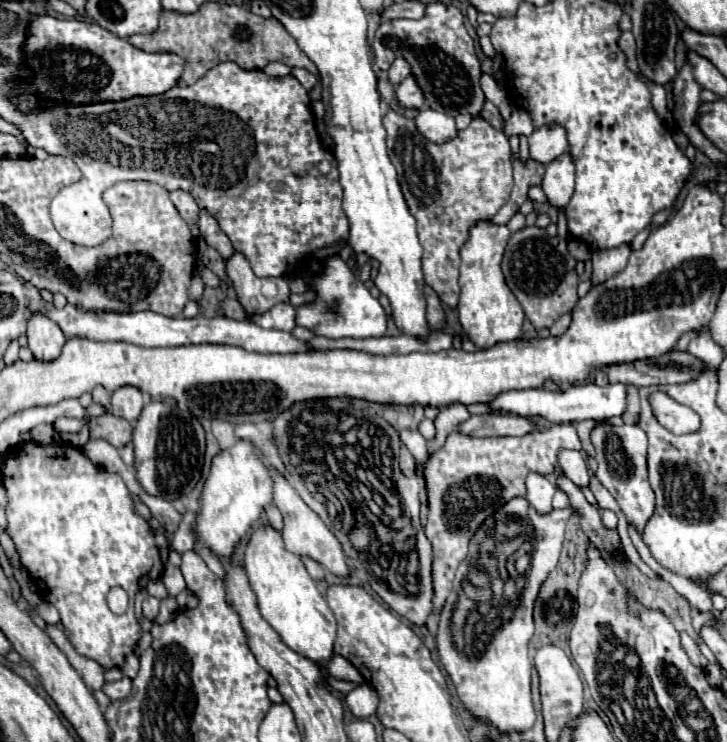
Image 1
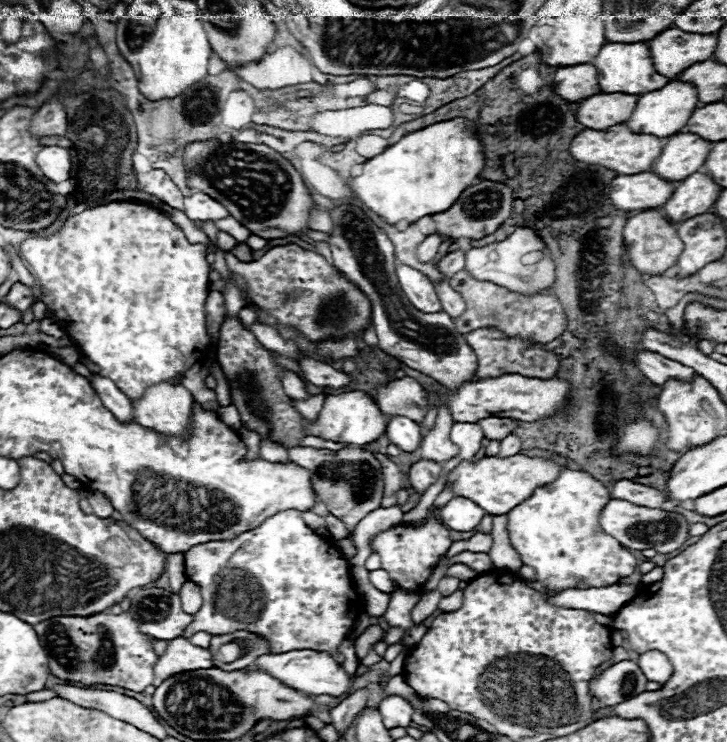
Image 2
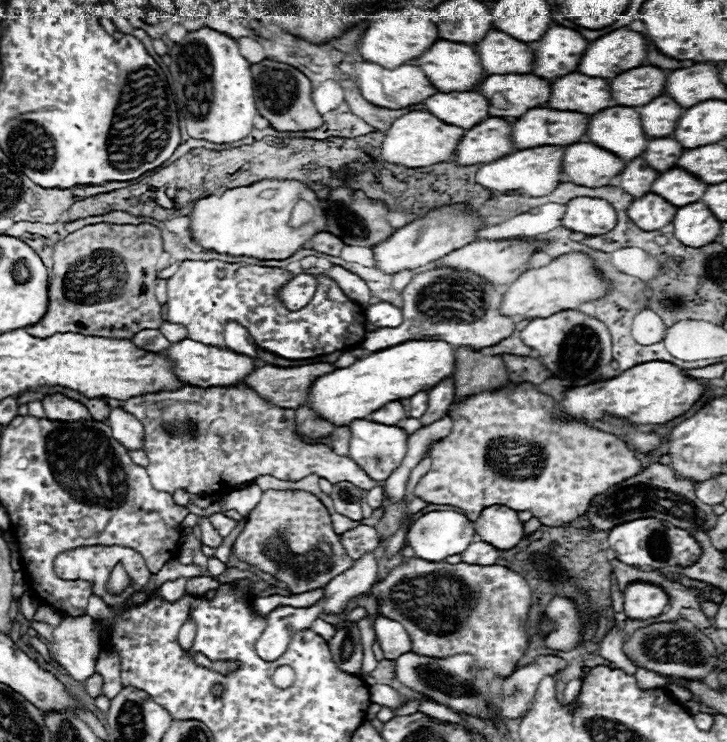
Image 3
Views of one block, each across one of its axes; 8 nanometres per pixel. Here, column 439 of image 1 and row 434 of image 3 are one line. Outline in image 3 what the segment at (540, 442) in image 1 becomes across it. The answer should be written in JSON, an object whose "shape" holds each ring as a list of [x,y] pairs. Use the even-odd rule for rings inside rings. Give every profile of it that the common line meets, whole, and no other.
{"shape":[[[518,384],[516,390],[508,390],[508,388],[502,388],[498,392],[482,392],[482,396],[472,396],[470,400],[464,400],[462,404],[458,404],[452,412],[450,412],[450,418],[454,420],[454,428],[450,432],[450,436],[442,438],[440,442],[434,444],[432,452],[430,452],[430,458],[432,458],[432,466],[430,470],[420,478],[420,482],[416,484],[414,488],[414,496],[430,502],[430,504],[450,504],[450,506],[456,506],[456,508],[462,508],[462,512],[474,522],[480,512],[488,506],[494,506],[494,504],[502,504],[502,506],[508,506],[516,512],[520,510],[530,510],[542,524],[546,526],[564,526],[568,522],[572,522],[574,518],[578,518],[580,514],[586,512],[586,508],[590,506],[590,500],[592,496],[596,496],[598,492],[604,492],[608,486],[614,486],[614,484],[620,484],[622,480],[634,476],[636,472],[642,470],[642,462],[634,456],[634,452],[630,448],[626,448],[626,444],[622,440],[618,440],[614,434],[608,434],[608,432],[600,432],[596,428],[590,428],[582,422],[574,422],[574,420],[560,420],[558,418],[558,412],[556,412],[556,402],[554,398],[546,396],[546,394],[540,394],[532,384]]]}

